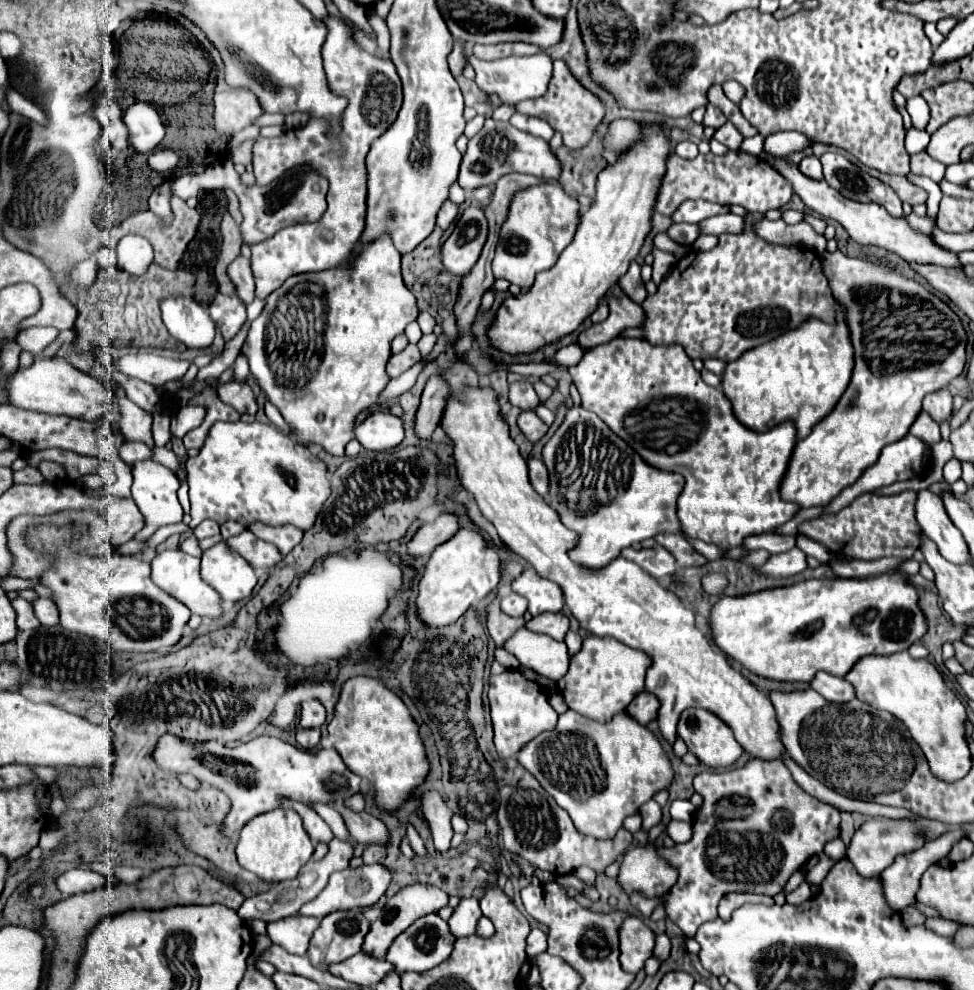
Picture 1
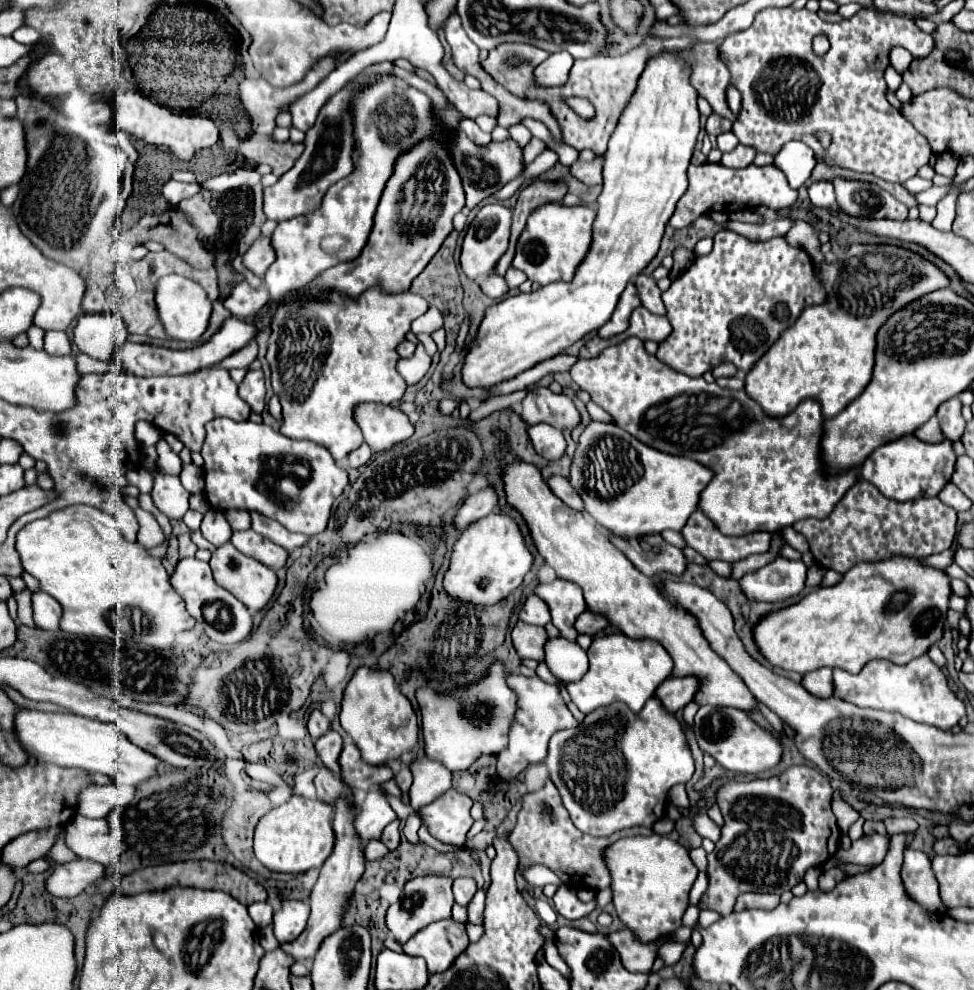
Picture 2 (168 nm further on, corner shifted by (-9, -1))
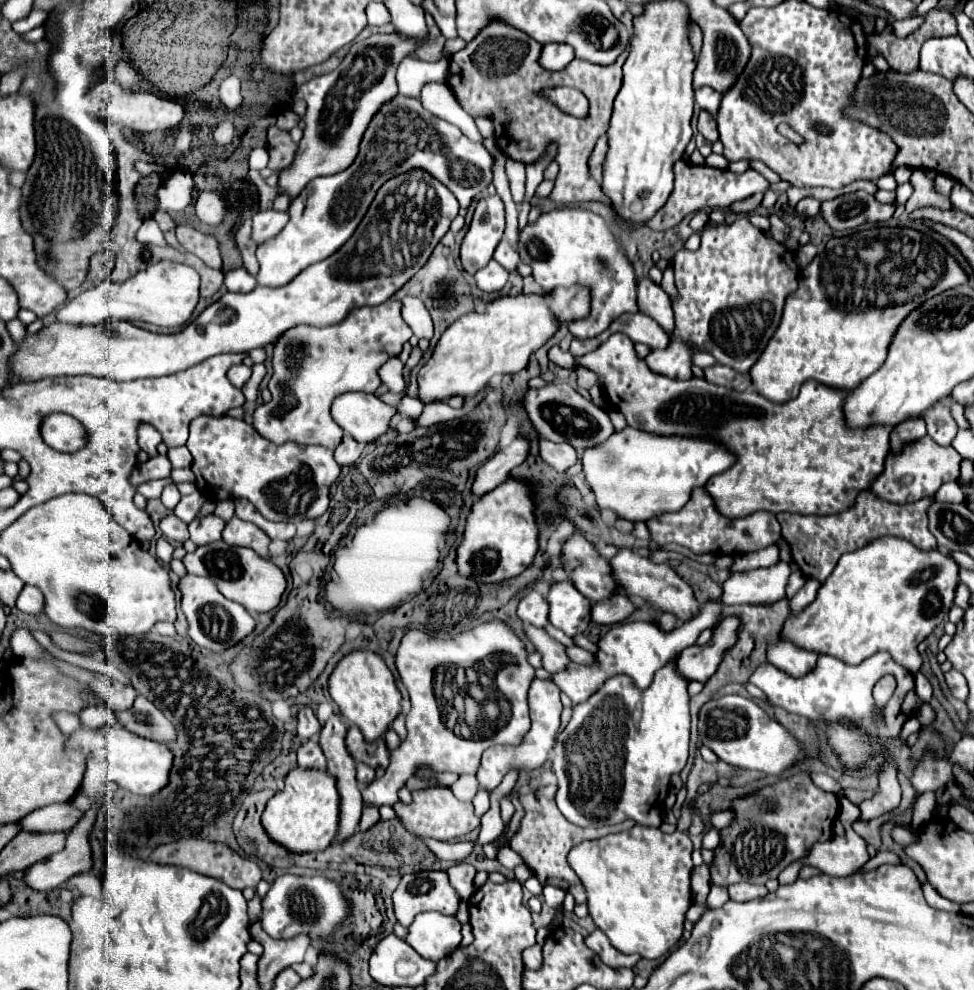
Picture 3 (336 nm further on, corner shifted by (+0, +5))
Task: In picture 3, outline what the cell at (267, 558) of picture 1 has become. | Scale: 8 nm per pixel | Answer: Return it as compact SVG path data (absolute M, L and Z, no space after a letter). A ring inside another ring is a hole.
M232 517L232 519L226 523L226 527L224 527L224 531L222 531L222 539L224 539L226 543L250 547L250 549L258 551L258 555L262 555L264 559L270 557L270 555L268 555L270 539L266 537L266 533L260 531L258 527L254 527L252 523L238 519L238 517Z

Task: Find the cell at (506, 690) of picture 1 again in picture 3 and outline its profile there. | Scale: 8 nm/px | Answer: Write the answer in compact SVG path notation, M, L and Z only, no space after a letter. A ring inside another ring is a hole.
M532 679L530 691L528 691L528 705L530 705L530 719L532 719L532 727L530 731L524 735L522 743L514 745L514 747L490 747L484 751L480 767L476 771L478 783L482 789L496 789L500 785L500 781L504 779L504 775L512 769L516 771L524 771L524 769L538 769L550 756L550 749L554 745L554 735L560 729L560 713L562 713L562 703L560 703L560 689L548 681L548 679Z

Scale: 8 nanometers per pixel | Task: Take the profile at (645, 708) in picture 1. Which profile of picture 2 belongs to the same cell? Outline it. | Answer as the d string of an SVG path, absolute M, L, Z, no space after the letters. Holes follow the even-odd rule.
M693 675L687 677L669 677L659 685L655 691L655 697L661 699L665 709L669 711L679 711L683 709L689 701L693 701L695 693L699 691L699 679Z

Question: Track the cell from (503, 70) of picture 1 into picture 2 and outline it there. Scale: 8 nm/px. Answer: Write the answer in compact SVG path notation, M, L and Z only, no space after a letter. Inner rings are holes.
M559 51L549 55L537 69L535 69L535 79L539 85L545 87L555 87L563 85L569 77L569 71L573 67L573 57L567 51Z

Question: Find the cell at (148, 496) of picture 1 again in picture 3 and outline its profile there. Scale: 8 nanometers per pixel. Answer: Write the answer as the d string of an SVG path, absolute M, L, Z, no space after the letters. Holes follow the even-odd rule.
M166 485L160 499L162 499L162 503L164 503L168 509L174 509L176 503L180 501L180 491L178 491L178 487L176 487L176 485Z

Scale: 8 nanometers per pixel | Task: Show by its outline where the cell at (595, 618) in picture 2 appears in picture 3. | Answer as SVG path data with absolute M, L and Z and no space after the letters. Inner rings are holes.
M612 595L610 599L592 605L590 621L596 625L614 625L626 619L634 609L636 605L626 595Z

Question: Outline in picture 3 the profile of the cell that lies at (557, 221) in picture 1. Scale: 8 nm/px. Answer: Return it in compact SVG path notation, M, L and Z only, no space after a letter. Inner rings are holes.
M560 207L550 213L542 213L536 223L528 223L518 237L516 253L522 263L532 267L532 277L536 283L550 291L558 285L570 287L574 283L592 289L592 313L586 319L570 323L570 333L578 339L590 339L600 335L610 327L610 323L622 313L636 313L636 275L634 269L618 249L616 237L608 223L586 209L580 207ZM600 261L606 265L602 267Z

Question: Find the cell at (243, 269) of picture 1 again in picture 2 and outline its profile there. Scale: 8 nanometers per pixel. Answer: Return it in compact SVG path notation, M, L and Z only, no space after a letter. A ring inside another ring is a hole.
M259 237L251 247L249 251L245 253L243 257L245 265L257 275L257 277L263 277L267 267L275 261L275 249L271 245L271 237Z

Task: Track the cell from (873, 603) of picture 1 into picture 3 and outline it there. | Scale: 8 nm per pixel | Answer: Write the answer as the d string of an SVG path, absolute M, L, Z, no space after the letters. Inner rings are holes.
M880 537L862 549L842 555L832 575L818 589L814 603L802 609L800 615L788 615L780 635L782 639L798 643L798 647L806 647L814 653L828 653L850 665L858 665L866 657L878 651L886 651L892 655L896 663L916 673L922 667L922 657L916 647L948 615L956 583L958 565L952 561L948 553L920 551L910 541L900 537Z

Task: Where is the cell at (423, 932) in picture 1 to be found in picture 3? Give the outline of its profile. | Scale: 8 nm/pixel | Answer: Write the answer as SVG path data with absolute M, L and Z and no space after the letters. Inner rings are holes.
M422 913L408 927L406 943L414 947L422 957L438 963L450 951L454 951L462 941L460 923L456 917L438 915L438 913Z

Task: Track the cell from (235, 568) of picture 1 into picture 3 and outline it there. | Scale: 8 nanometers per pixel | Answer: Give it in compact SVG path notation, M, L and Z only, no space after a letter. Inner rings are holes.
M224 541L200 545L194 553L186 553L184 565L186 571L192 575L210 577L224 597L244 605L246 611L252 615L272 611L280 603L280 597L286 589L284 573L270 559L262 559L256 551L250 551L248 547L232 547Z

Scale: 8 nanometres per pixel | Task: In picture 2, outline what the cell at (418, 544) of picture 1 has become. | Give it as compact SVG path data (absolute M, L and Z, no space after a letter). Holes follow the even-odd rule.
M485 487L481 491L477 491L475 495L469 495L463 503L463 507L459 509L457 517L455 517L455 525L459 531L463 531L467 525L475 523L477 519L487 517L489 513L493 513L495 505L499 503L499 493L493 487Z

